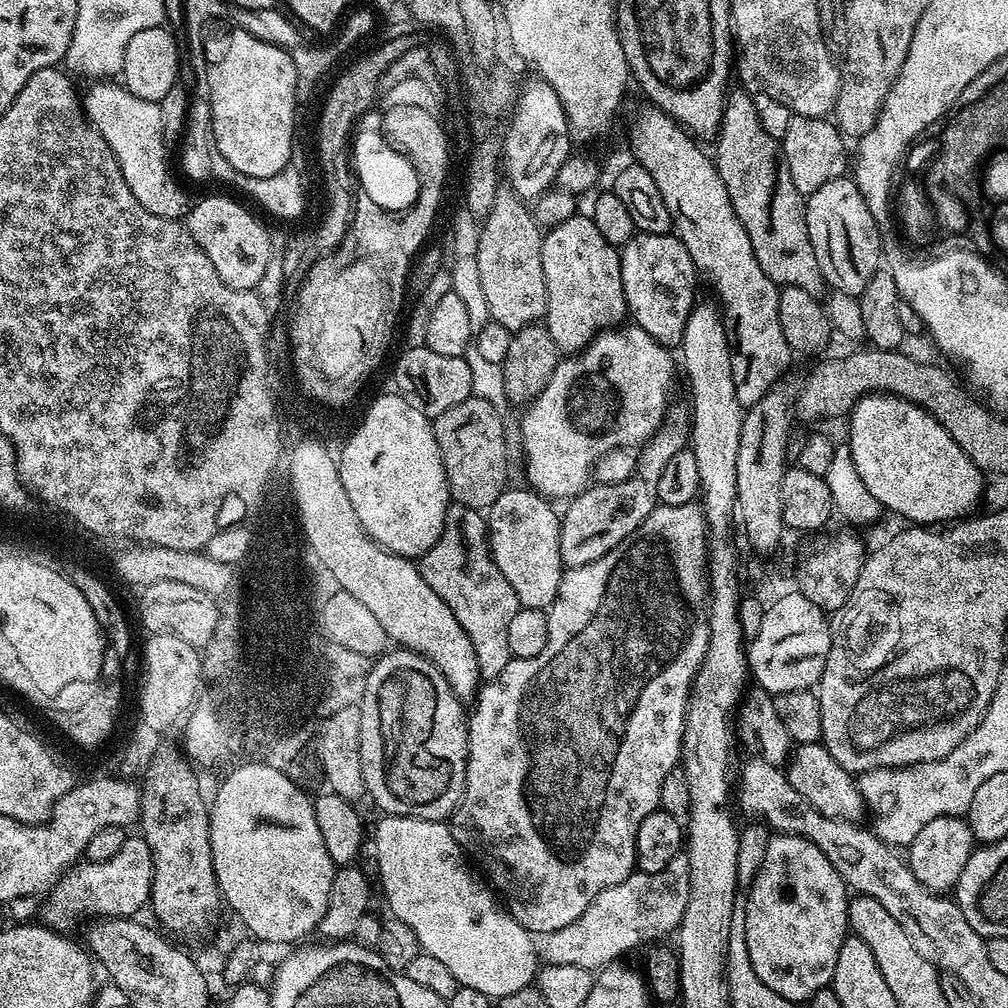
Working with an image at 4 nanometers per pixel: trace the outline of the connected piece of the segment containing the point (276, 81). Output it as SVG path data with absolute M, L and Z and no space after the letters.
M239 28L232 36L208 40L208 81L210 82L211 137L215 148L242 174L250 178L270 178L292 160L292 131L296 128L296 74L289 49L259 40Z

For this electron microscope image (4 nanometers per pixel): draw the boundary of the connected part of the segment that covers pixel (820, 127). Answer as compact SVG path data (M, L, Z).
M797 116L790 118L782 141L784 161L790 170L794 186L805 198L812 196L818 186L834 182L834 178L845 175L850 168L850 152L844 149L845 137L831 119L822 116Z

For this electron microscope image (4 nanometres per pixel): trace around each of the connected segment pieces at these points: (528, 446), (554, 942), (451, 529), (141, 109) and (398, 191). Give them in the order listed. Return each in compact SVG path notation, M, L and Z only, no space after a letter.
M620 326L601 332L587 348L561 359L554 374L550 374L550 382L546 382L546 390L523 409L520 436L524 439L524 456L528 459L527 483L548 498L578 496L589 483L597 460L609 450L632 448L649 440L660 429L670 404L668 387L672 384L672 356L668 352L671 351L646 334L646 330Z
M681 854L679 856L676 856L674 858L674 862L670 862L670 866L666 866L666 870L658 870L658 874L650 874L649 872L642 872L639 870L633 871L632 875L627 876L627 878L624 879L622 882L618 882L614 886L610 886L606 890L602 890L602 894L598 894L598 898L594 898L594 902L590 906L586 906L586 910L582 910L582 914L578 914L578 918L574 918L574 922L570 922L570 926L562 926L562 930L554 930L553 932L543 933L542 943L539 945L539 948L538 948L539 959L541 961L543 961L544 964L557 964L558 966L582 966L583 968L591 968L593 970L599 970L599 969L601 969L601 968L603 968L613 962L619 961L621 959L621 957L623 957L623 956L620 956L623 954L623 952L628 952L631 950L631 948L638 947L639 944L648 944L649 943L648 945L651 945L653 942L656 942L656 941L651 942L651 940L656 940L659 938L659 936L666 935L667 932L675 933L677 931L677 929L679 929L680 923L682 922L682 914L686 910L686 902L688 901L689 894L690 894L690 882L688 881L688 858L687 858L687 855Z
M449 503L442 534L438 542L419 557L418 567L422 578L426 578L426 586L450 606L462 630L466 630L478 658L481 681L498 678L514 659L510 642L506 642L506 633L521 606L518 594L514 594L514 586L502 578L502 570L498 570L488 547L487 519L475 508Z
M96 82L82 100L82 107L94 127L106 138L110 150L118 158L118 166L130 186L134 190L134 198L150 210L150 214L158 214L158 218L180 220L187 217L190 199L176 185L164 155L170 149L164 145L162 134L162 110L159 104L146 102L146 98L134 98L127 88L116 82Z
M368 110L357 119L350 148L354 170L366 198L387 211L402 212L414 205L418 198L420 183L417 171L414 170L413 164L385 139L383 113L374 111Z

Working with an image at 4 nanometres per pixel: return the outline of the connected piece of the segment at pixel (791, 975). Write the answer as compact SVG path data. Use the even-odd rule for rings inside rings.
M773 835L766 846L766 858L762 858L762 866L747 892L746 950L750 950L750 966L754 966L754 974L758 974L774 994L782 994L782 998L793 1002L807 1002L819 988L829 987L834 978L834 966L838 966L838 950L850 932L850 889L838 870L834 870L830 858L826 858L826 854L806 838Z

